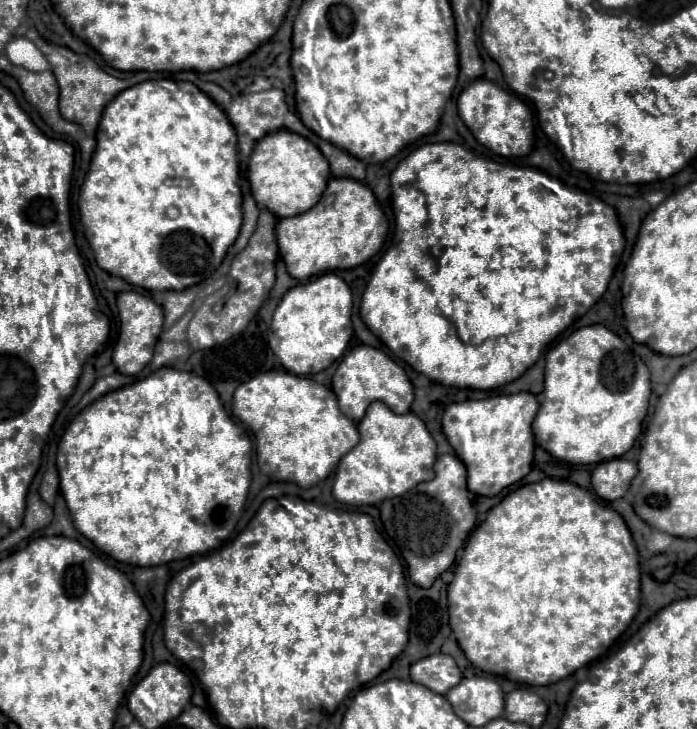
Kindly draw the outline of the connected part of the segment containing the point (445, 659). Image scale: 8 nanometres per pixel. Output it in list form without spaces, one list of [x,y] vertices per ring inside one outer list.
[[[429,655],[411,665],[411,681],[431,689],[433,693],[445,695],[463,679],[455,659],[451,655]]]

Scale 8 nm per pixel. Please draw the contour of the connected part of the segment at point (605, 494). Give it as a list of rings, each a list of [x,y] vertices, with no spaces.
[[[627,459],[603,461],[595,467],[591,483],[595,493],[605,501],[615,501],[625,495],[631,479],[637,475],[637,463]]]

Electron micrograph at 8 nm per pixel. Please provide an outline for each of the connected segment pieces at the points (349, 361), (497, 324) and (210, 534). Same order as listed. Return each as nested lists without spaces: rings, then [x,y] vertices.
[[[357,345],[341,359],[333,375],[333,391],[337,395],[339,409],[353,421],[361,421],[365,409],[373,401],[385,403],[393,413],[407,413],[413,403],[413,387],[405,371],[383,351],[369,345]]]
[[[449,141],[423,145],[411,155],[407,155],[391,173],[391,189],[393,189],[393,211],[397,217],[397,229],[395,229],[397,247],[393,247],[393,251],[385,255],[375,267],[361,299],[361,317],[365,325],[391,349],[395,357],[411,365],[417,373],[423,373],[429,379],[449,387],[469,387],[469,389],[485,391],[519,379],[539,359],[541,351],[561,331],[565,331],[569,325],[575,323],[579,313],[585,315],[601,299],[625,247],[623,231],[617,213],[611,205],[595,199],[593,195],[587,195],[580,189],[563,185],[559,179],[539,169],[511,167],[511,165],[495,163],[488,158],[473,157],[465,147]]]
[[[161,367],[143,381],[93,401],[65,430],[57,449],[61,493],[75,527],[117,561],[153,567],[217,549],[235,529],[251,481],[251,439],[225,415],[211,383],[195,373]]]

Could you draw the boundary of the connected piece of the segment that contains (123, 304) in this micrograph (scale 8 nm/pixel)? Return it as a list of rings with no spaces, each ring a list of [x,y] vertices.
[[[135,291],[119,293],[117,295],[117,307],[119,307],[121,331],[119,331],[119,341],[113,349],[113,363],[115,363],[119,373],[135,375],[153,357],[153,347],[155,347],[157,337],[159,337],[161,327],[163,327],[163,309],[151,297],[145,297],[145,295],[135,293]]]

